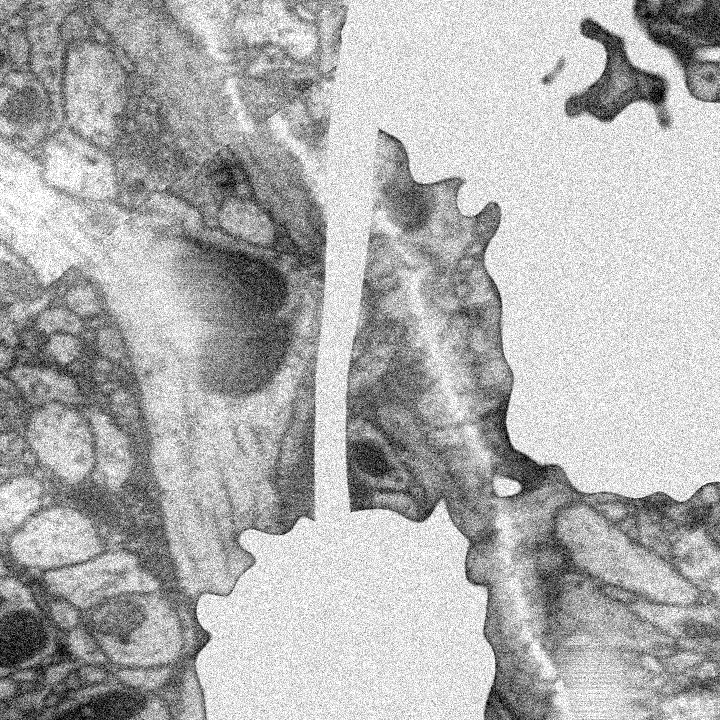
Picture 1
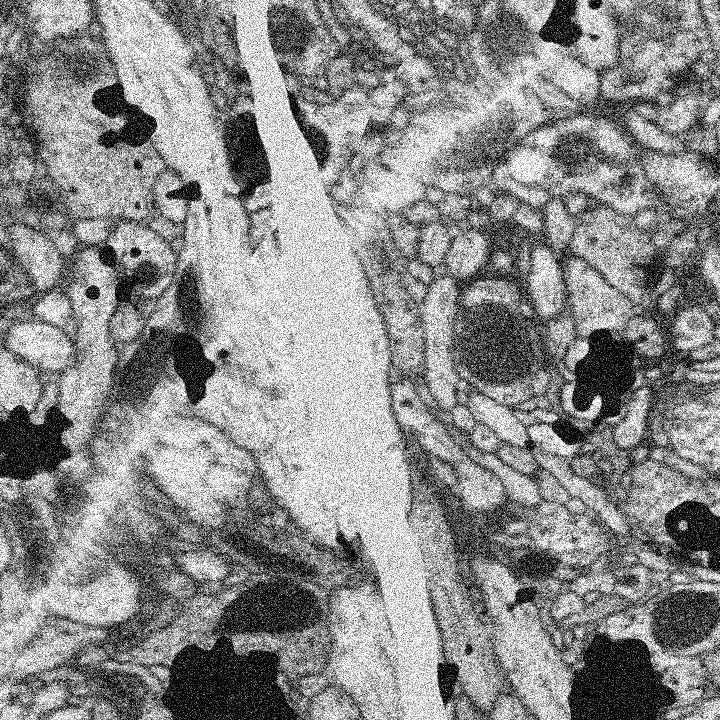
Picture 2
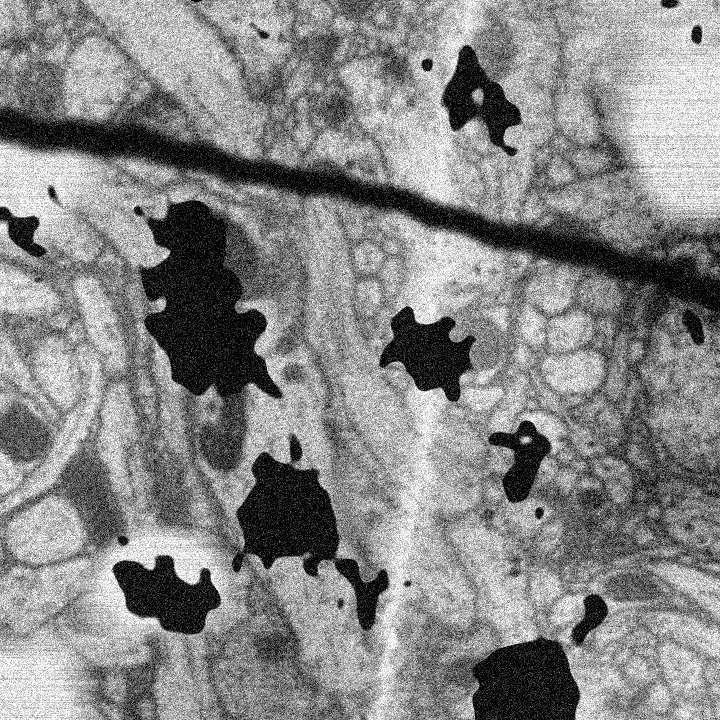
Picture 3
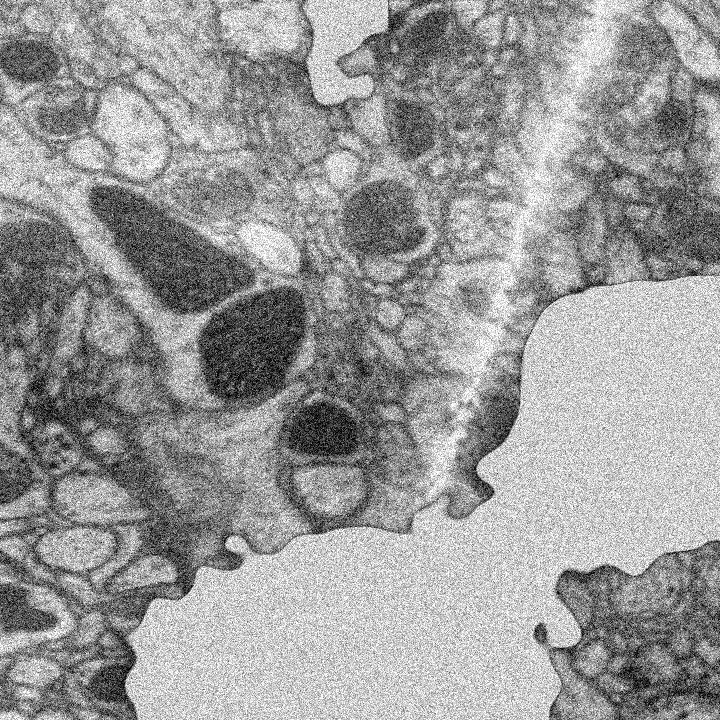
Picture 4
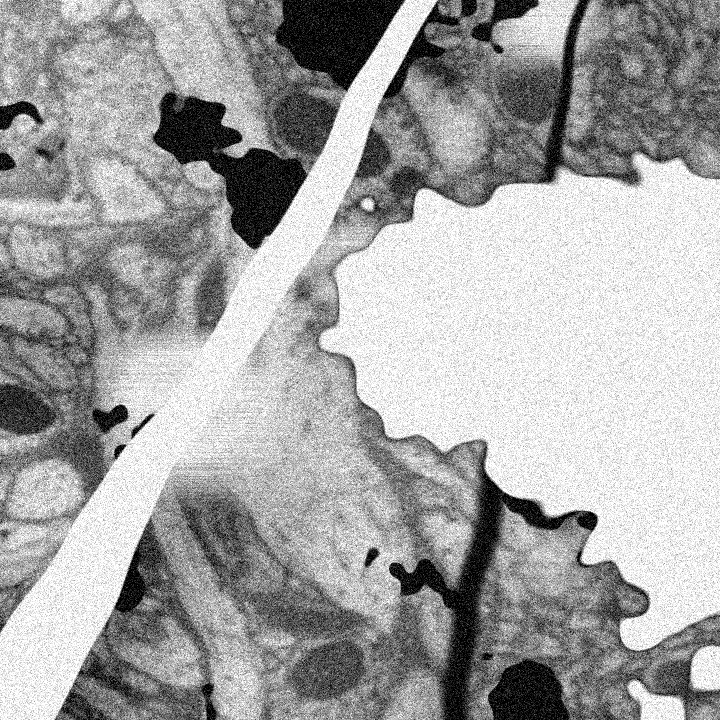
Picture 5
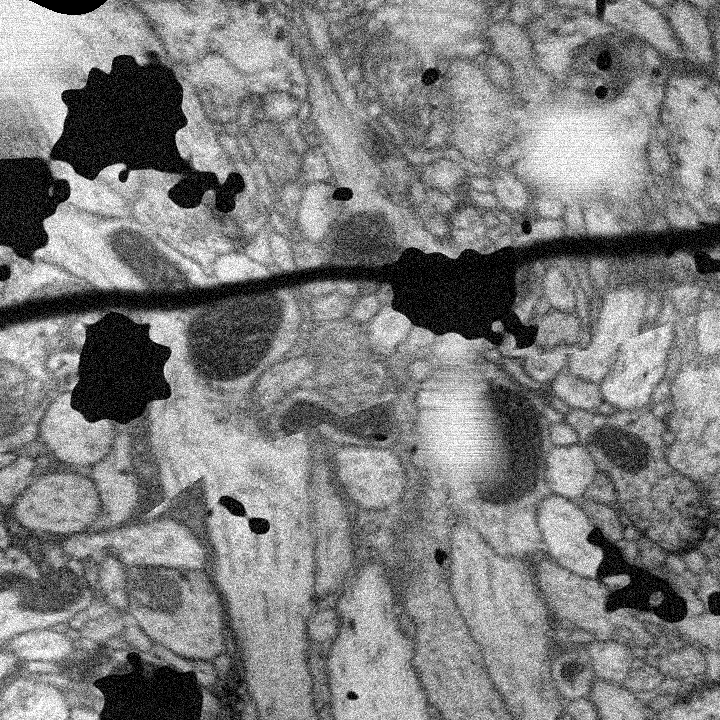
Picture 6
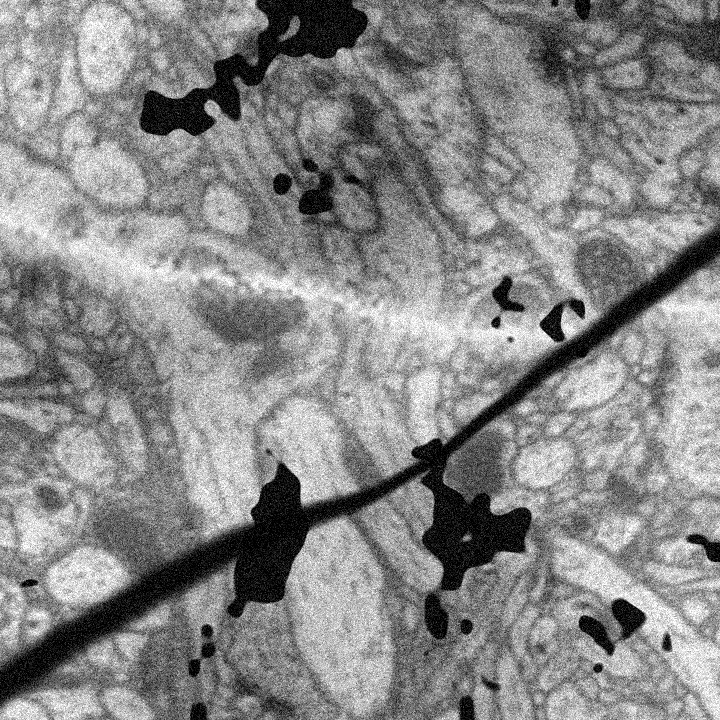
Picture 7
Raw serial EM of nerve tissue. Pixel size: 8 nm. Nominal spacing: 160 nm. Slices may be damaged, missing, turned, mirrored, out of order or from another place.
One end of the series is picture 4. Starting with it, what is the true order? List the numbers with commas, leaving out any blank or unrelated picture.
4, 6, 1, 7, 3, 5, 2

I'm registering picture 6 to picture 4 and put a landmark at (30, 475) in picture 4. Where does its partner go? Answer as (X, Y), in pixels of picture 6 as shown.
(41, 408)

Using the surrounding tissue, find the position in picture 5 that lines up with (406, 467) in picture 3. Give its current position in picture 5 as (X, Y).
(473, 480)

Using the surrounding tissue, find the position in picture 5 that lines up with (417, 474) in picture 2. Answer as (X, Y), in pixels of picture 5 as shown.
(404, 508)

